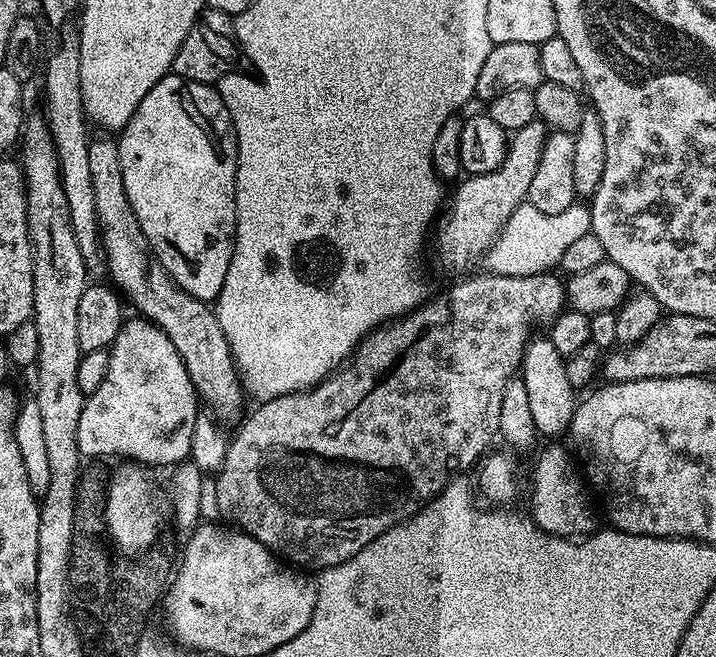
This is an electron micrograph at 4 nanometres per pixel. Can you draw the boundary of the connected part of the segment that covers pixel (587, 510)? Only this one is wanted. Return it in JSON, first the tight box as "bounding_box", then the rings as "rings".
{"bounding_box":[530,442,597,538],"rings":[[[552,442],[549,448],[540,452],[536,465],[532,468],[532,513],[530,519],[544,532],[565,538],[587,538],[597,531],[596,512],[588,497],[585,477],[577,461],[570,455],[567,447],[559,448]]]}

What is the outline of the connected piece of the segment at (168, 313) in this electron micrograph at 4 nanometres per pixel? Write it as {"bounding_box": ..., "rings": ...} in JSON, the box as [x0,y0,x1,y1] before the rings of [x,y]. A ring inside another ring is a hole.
{"bounding_box":[88,135,241,422],"rings":[[[100,135],[104,136],[97,140],[96,137],[89,139],[88,159],[90,178],[94,182],[94,206],[100,219],[102,248],[106,256],[108,252],[108,272],[113,280],[111,283],[125,297],[128,295],[145,312],[141,313],[151,323],[168,335],[190,374],[197,397],[201,401],[206,400],[213,408],[211,411],[215,419],[220,422],[230,420],[240,410],[241,381],[232,348],[218,322],[213,305],[182,290],[182,286],[178,286],[178,282],[170,278],[162,262],[158,262],[152,247],[148,245],[146,234],[142,234],[142,226],[138,226],[138,218],[134,218],[130,198],[126,198],[119,143],[113,137],[112,140],[108,137],[111,135]]]}

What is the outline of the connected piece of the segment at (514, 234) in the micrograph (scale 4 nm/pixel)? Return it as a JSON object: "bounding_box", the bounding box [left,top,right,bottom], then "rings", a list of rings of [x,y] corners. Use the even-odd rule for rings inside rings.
{"bounding_box":[487,203,592,276],"rings":[[[574,203],[562,214],[542,214],[533,204],[520,204],[487,254],[487,271],[498,276],[539,276],[545,270],[555,269],[574,238],[582,238],[592,230],[591,207],[583,208],[582,204]]]}

